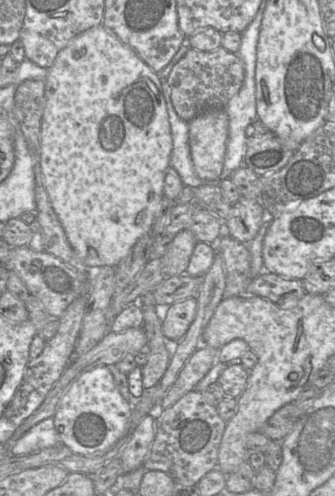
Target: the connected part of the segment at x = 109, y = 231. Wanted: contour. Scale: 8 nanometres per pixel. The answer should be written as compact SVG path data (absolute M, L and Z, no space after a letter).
M102 24L76 36L57 55L48 69L45 80L45 105L41 118L39 166L48 199L68 242L80 261L87 267L116 267L136 242L148 233L159 211L163 195L164 178L170 166L172 137L166 104L157 74L132 50Z

